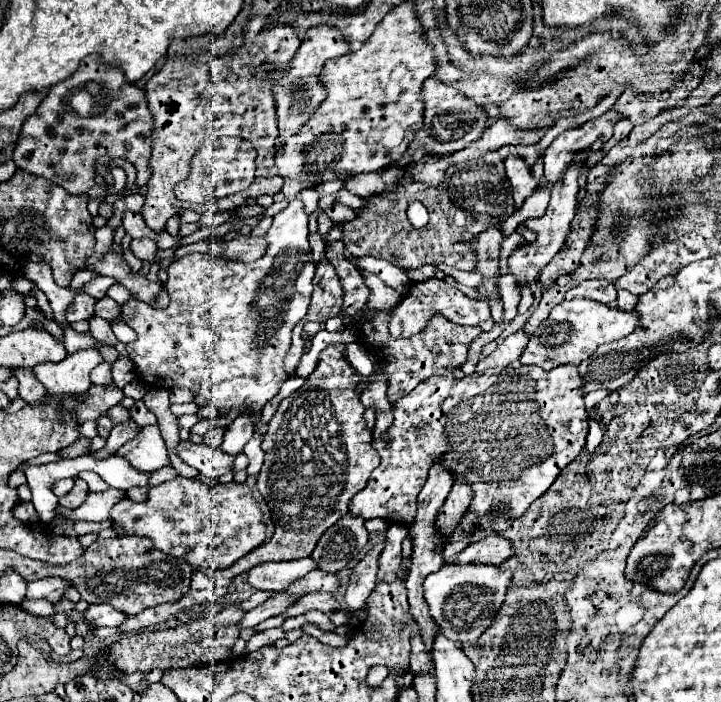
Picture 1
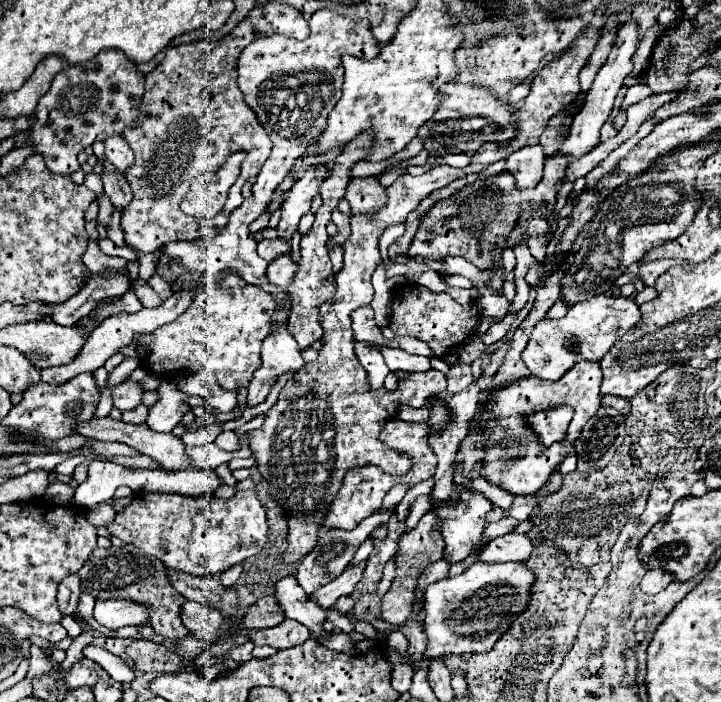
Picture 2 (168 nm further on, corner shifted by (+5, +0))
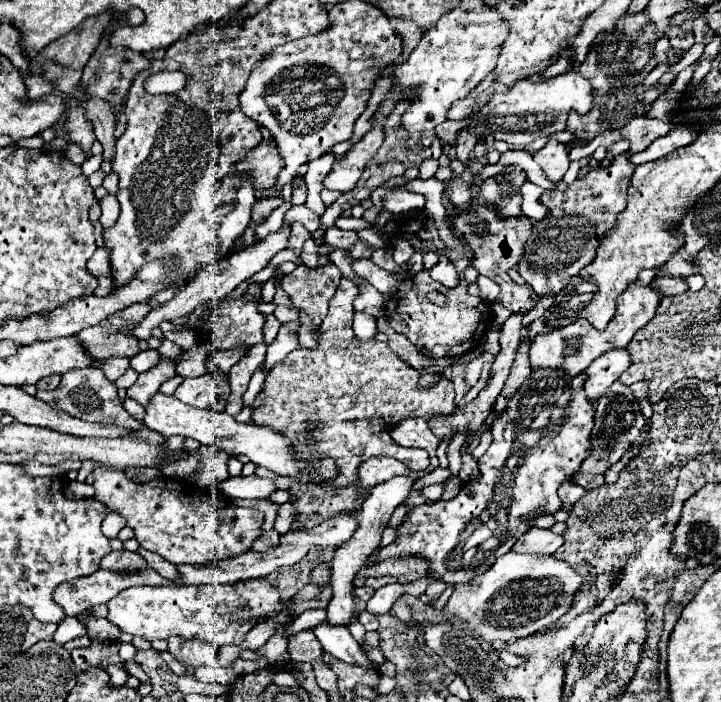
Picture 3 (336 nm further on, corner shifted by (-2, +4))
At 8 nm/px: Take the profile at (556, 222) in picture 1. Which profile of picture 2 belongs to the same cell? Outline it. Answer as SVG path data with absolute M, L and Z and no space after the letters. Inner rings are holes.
M628 21L616 37L616 43L612 45L612 51L608 55L608 61L602 65L602 69L598 71L590 91L584 97L584 103L580 105L578 113L572 119L570 125L570 135L568 139L564 139L564 145L560 149L560 155L564 155L568 161L576 161L584 155L588 155L598 143L600 143L600 127L606 123L612 107L614 107L614 99L622 87L622 81L630 75L632 71L632 55L636 53L636 41L638 41L638 33L636 33L636 23Z

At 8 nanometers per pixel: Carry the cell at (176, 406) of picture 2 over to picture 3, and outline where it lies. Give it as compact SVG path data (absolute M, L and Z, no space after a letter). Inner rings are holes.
M205 373L197 379L185 379L175 391L175 397L193 407L207 409L217 401L217 397L211 393L211 387L215 385L217 385L217 377L213 373Z

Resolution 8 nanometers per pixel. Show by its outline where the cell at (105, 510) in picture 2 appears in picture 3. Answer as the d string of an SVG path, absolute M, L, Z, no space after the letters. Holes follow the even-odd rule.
M109 513L103 521L103 533L109 537L109 539L115 539L117 533L125 527L125 519L121 519L117 513Z

